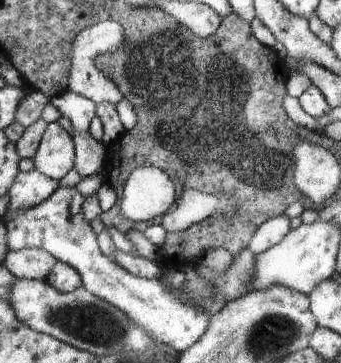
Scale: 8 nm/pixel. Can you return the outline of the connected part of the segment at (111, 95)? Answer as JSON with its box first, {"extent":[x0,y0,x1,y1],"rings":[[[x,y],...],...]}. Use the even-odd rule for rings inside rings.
{"extent":[69,20,123,106],"rings":[[[112,20],[97,22],[92,27],[82,30],[73,43],[73,68],[69,77],[69,91],[91,99],[95,105],[104,102],[115,106],[123,97],[116,86],[94,67],[93,59],[98,54],[114,51],[121,41],[122,28],[118,22]]]}

